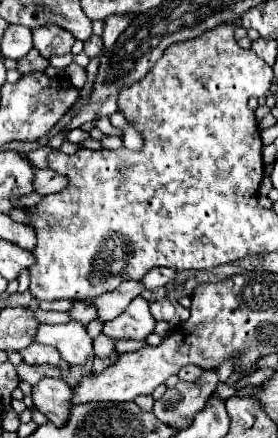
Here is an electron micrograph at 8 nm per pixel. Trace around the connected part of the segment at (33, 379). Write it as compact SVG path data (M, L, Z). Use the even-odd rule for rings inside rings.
M22 363L16 371L18 371L20 381L26 381L30 385L36 385L44 377L54 377L54 379L62 377L62 369L58 365L48 365L48 363L46 365L28 365L28 363Z

